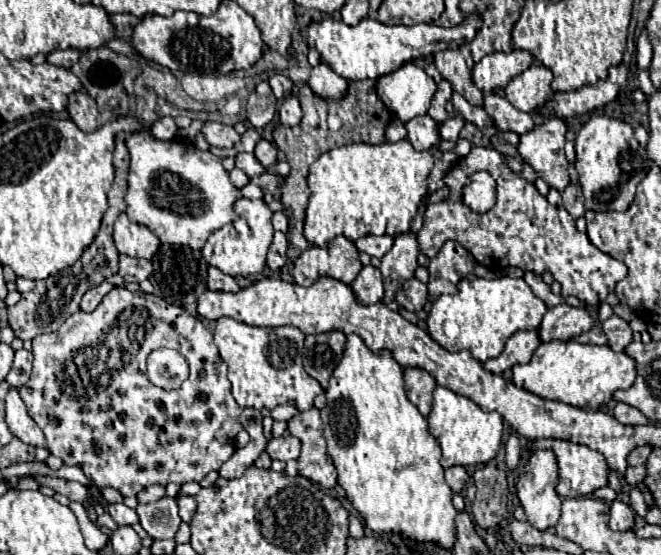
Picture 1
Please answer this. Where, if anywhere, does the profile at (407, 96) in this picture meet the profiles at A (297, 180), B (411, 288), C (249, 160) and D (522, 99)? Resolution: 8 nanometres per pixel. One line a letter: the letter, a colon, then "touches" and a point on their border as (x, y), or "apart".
A: touches (386, 106)
B: apart
C: apart
D: apart

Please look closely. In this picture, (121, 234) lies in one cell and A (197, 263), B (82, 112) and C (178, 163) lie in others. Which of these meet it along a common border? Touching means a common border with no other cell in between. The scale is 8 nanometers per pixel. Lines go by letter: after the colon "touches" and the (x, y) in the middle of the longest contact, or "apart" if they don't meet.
A: touches (156, 251)
B: apart
C: touches (143, 225)

